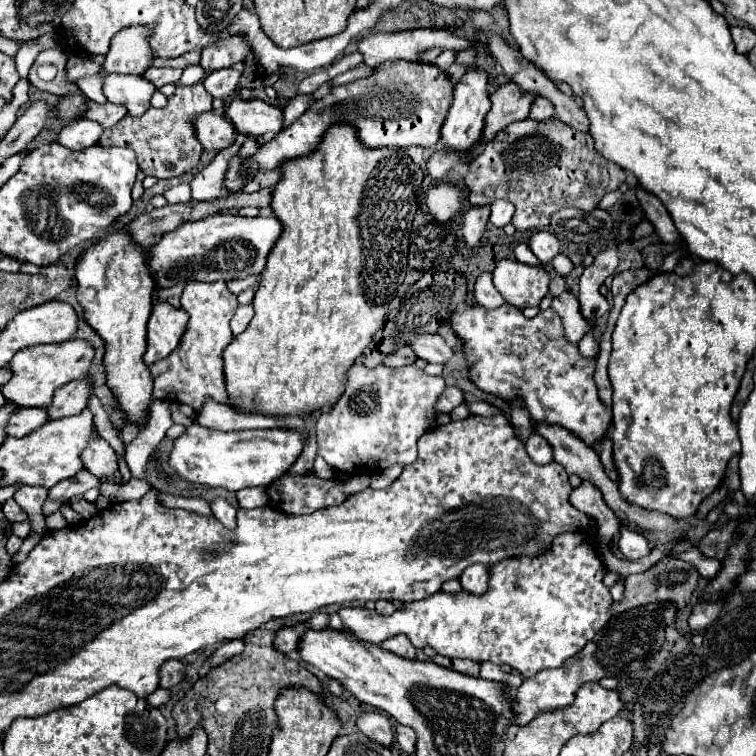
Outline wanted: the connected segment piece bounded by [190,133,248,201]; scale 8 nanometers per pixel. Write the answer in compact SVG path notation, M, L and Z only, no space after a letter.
M238 133L234 137L232 147L222 149L208 167L204 167L202 171L196 173L196 177L190 183L192 199L196 199L196 201L212 201L212 199L218 199L218 197L222 197L226 193L226 189L222 187L222 179L224 179L224 173L226 173L226 163L228 163L228 159L232 159L236 155L236 151L246 141L248 141L248 135Z

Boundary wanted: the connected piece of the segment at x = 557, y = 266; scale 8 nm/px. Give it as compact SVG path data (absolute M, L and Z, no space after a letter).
M563 254L557 255L551 264L555 271L563 277L566 277L574 268L572 261Z

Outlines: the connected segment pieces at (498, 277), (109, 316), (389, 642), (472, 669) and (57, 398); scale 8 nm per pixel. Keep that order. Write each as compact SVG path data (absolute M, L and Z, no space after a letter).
M514 259L498 261L494 269L494 285L502 293L504 301L518 307L536 307L548 293L550 275L544 267L532 267Z
M120 229L92 245L76 263L76 299L84 311L84 321L104 341L106 385L124 411L126 421L146 427L152 403L152 375L142 361L146 351L146 323L152 311L154 283L146 267L144 247L134 245L130 235Z
M394 635L394 637L386 639L384 643L380 643L380 647L386 649L386 651L396 653L396 655L400 655L400 657L416 659L416 649L414 649L414 645L410 643L410 639L408 639L406 635Z
M432 657L432 661L436 665L442 665L446 669L454 669L462 675L470 675L470 677L478 677L478 671L480 671L480 663L472 663L472 661L466 661L466 659L450 659L450 657Z
M88 377L66 383L54 393L52 403L46 407L48 419L52 421L52 419L68 417L68 415L78 415L80 411L86 409L90 393L92 393L92 383Z

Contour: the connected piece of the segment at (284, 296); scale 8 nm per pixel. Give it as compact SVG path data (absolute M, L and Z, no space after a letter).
M332 125L318 147L310 153L304 155L302 159L292 159L282 163L282 179L274 185L272 189L272 211L282 223L282 235L274 243L274 249L268 253L266 269L260 275L260 283L252 301L254 307L254 317L250 325L246 327L244 333L232 339L232 343L224 349L224 375L226 375L226 391L230 395L230 403L236 409L250 411L250 413L264 413L264 415L298 415L298 417L310 417L322 407L330 407L336 403L336 399L344 391L344 381L346 381L346 371L350 365L362 355L364 347L370 343L372 335L378 331L378 327L384 323L388 303L396 293L396 287L402 285L404 275L406 275L406 255L408 255L408 237L412 229L412 219L416 213L416 189L420 189L424 181L422 169L406 157L404 149L392 149L392 147L382 147L382 149L368 149L360 143L356 137L356 129L352 125Z

